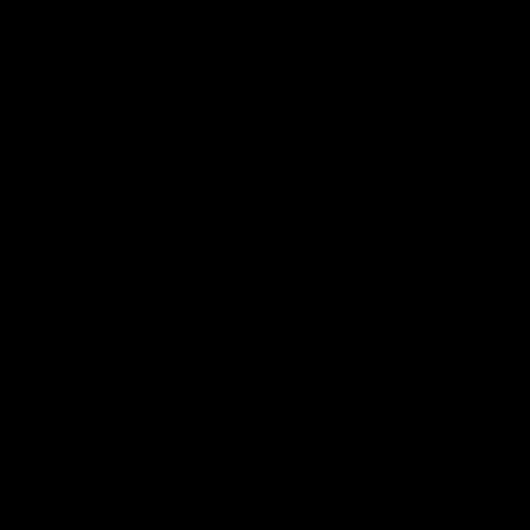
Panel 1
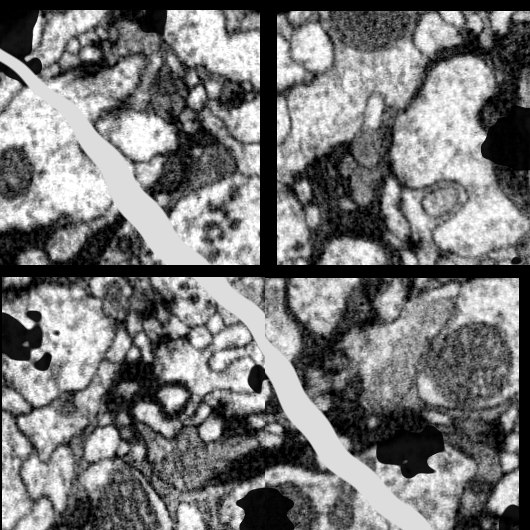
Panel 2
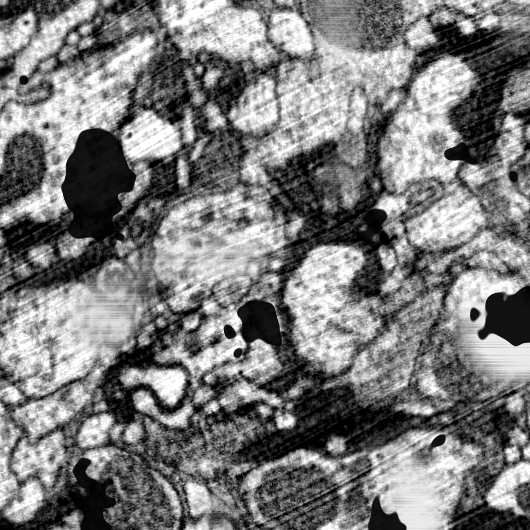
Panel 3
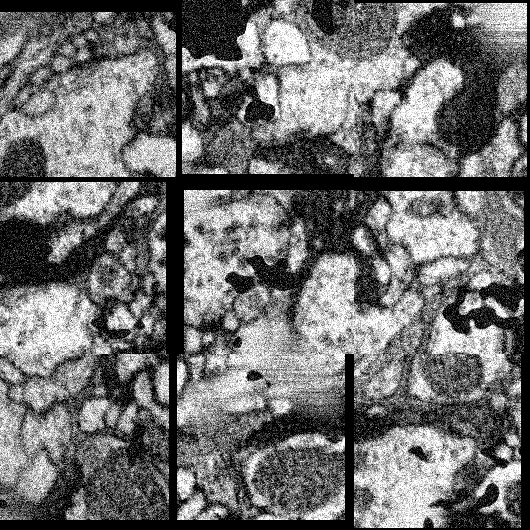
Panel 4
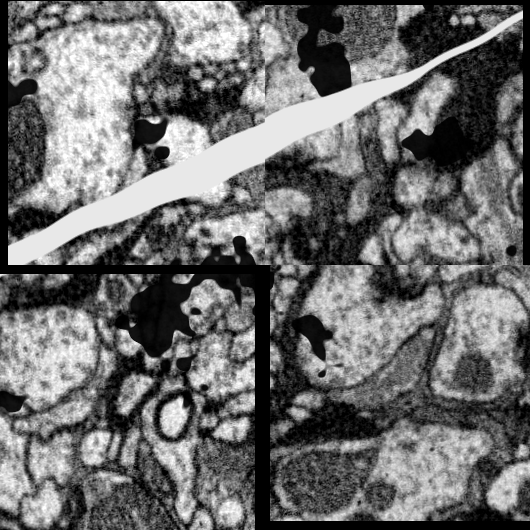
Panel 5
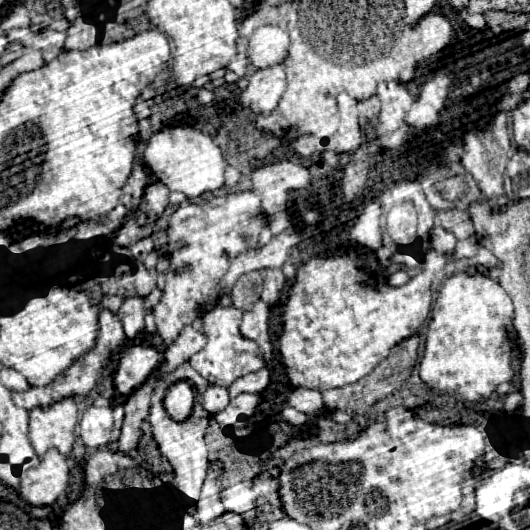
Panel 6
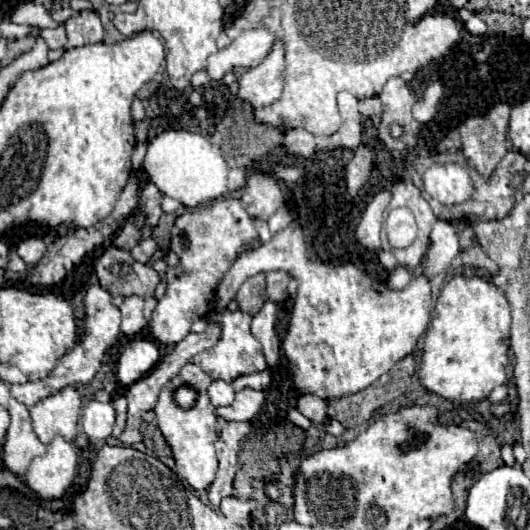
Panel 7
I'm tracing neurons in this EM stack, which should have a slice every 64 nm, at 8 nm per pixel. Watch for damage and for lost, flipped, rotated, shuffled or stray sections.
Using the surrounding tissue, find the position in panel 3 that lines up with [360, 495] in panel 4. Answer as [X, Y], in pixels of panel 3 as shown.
[363, 506]

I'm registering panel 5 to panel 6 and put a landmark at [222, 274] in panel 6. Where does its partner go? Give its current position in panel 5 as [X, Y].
[219, 297]

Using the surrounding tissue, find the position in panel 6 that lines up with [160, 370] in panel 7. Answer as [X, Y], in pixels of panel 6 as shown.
[157, 375]

